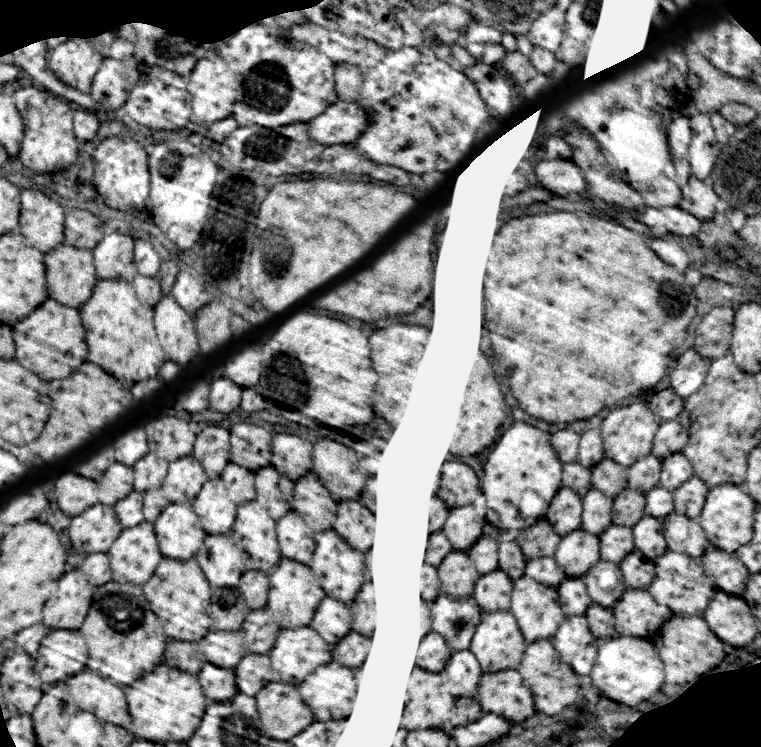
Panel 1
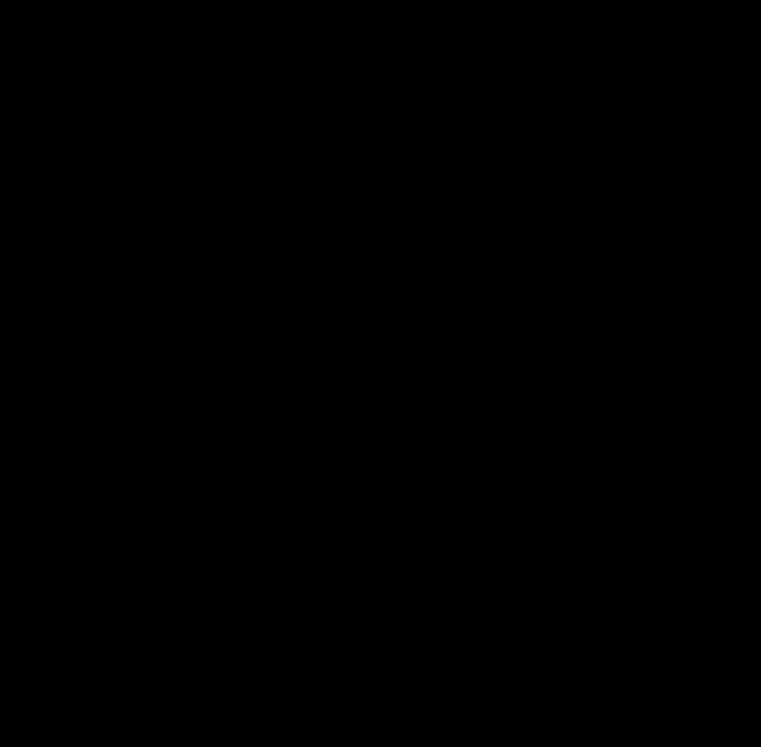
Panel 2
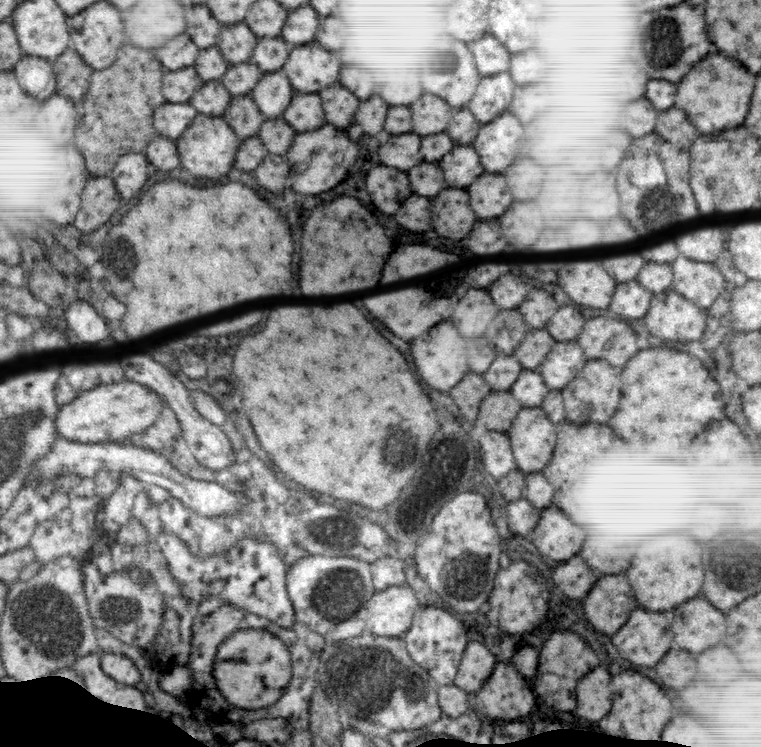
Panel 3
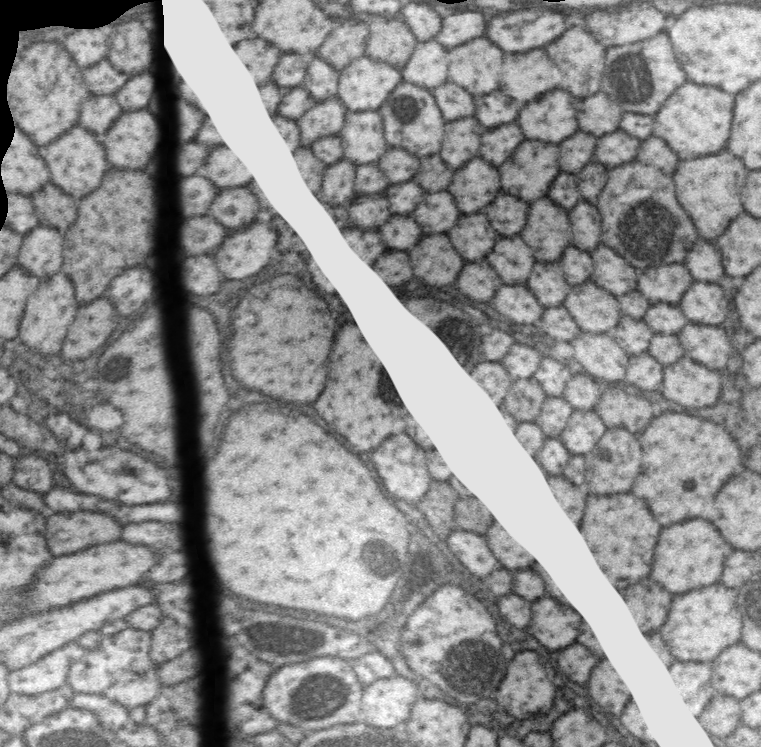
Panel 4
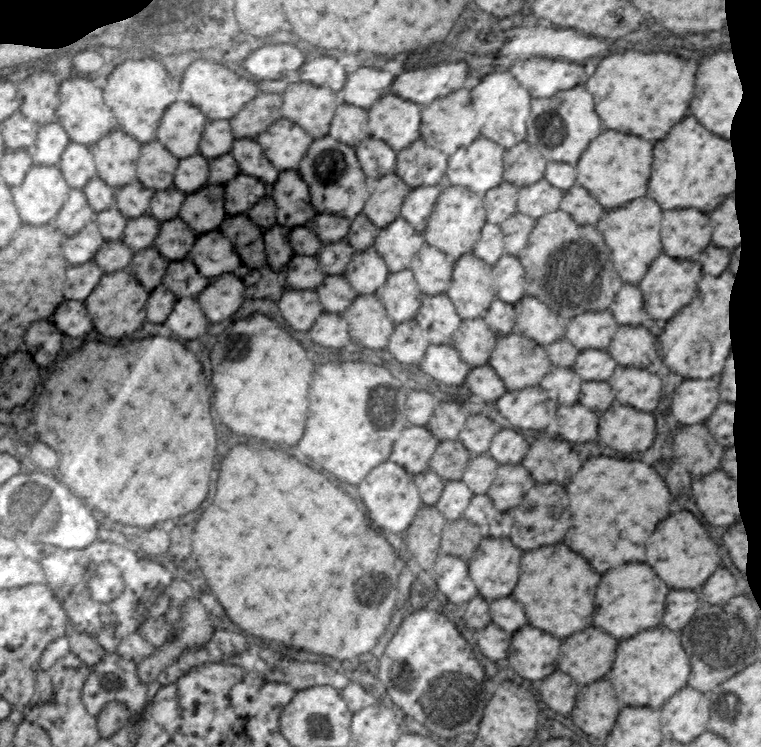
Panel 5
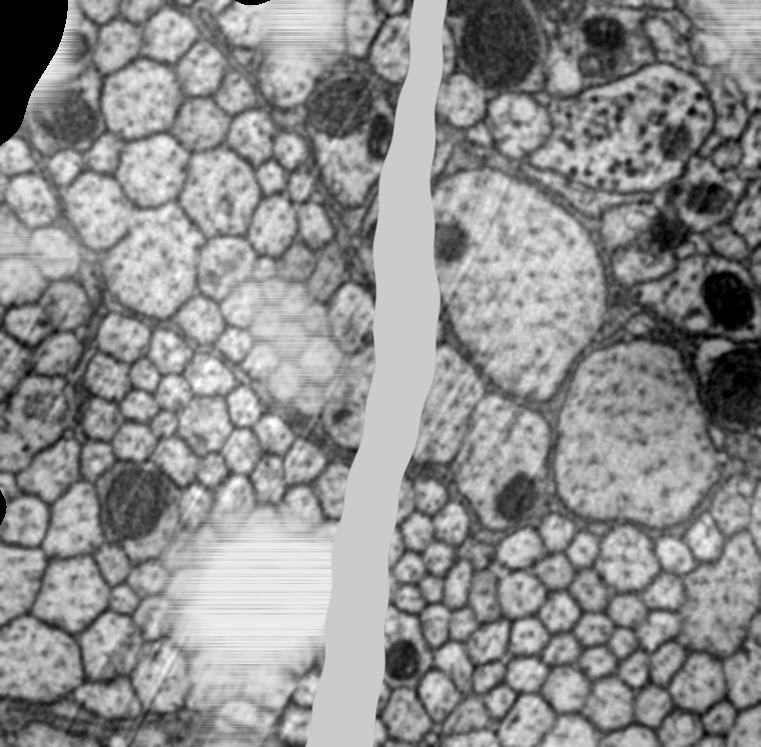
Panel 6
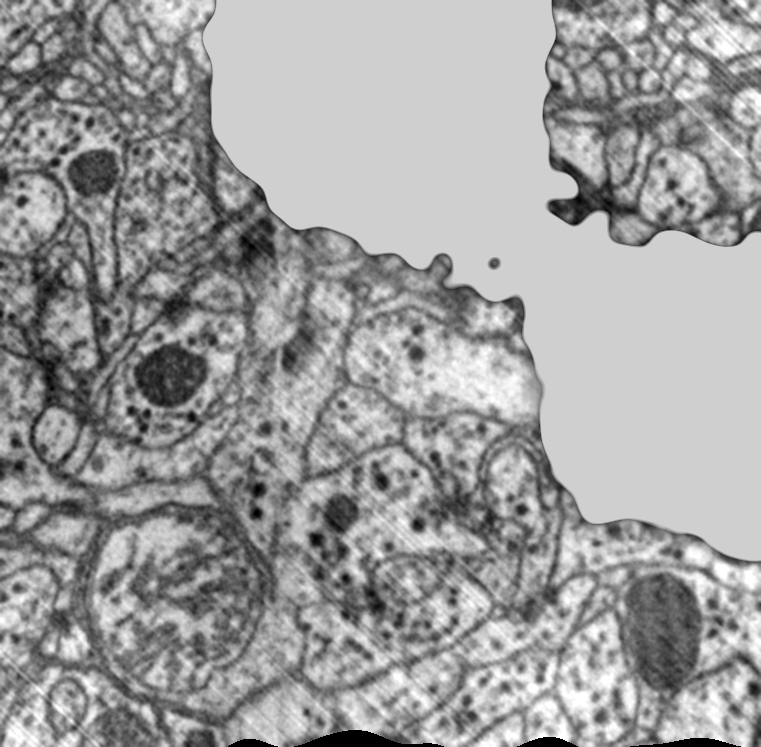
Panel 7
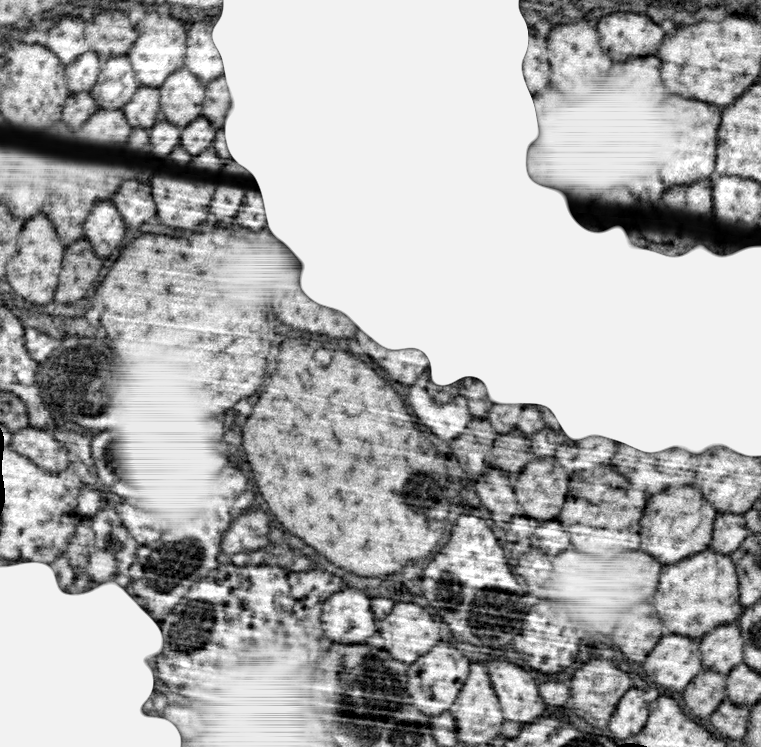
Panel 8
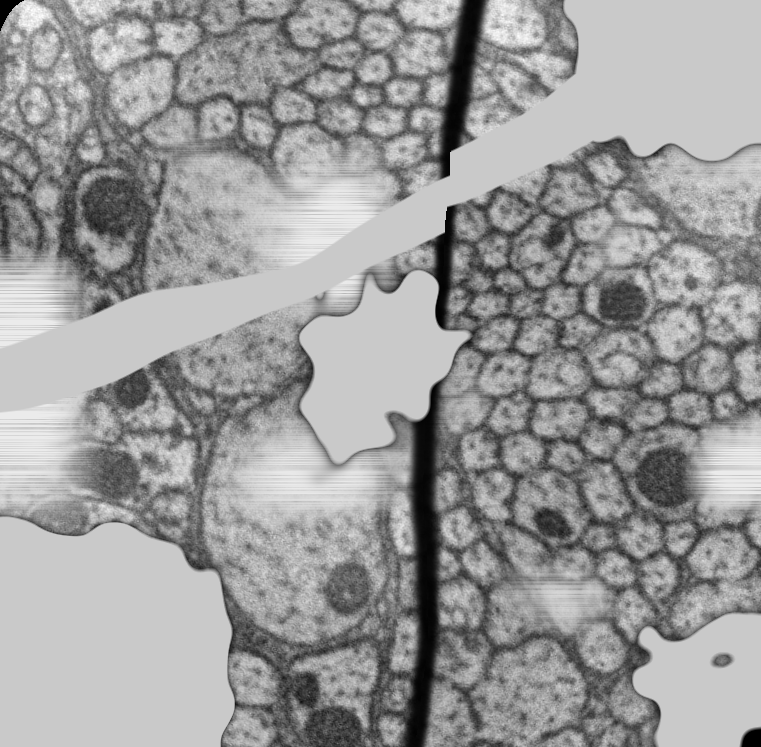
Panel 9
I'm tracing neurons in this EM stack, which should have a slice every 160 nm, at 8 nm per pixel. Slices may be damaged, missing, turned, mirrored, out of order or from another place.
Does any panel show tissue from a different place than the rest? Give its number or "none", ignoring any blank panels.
7

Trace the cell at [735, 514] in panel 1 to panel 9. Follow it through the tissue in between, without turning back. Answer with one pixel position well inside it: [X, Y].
[320, 19]

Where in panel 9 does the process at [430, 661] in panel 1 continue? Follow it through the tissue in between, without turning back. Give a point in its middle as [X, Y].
[587, 262]

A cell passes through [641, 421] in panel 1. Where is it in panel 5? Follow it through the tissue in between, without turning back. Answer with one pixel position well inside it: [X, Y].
[119, 306]

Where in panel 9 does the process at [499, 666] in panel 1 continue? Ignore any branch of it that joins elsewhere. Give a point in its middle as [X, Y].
[491, 123]

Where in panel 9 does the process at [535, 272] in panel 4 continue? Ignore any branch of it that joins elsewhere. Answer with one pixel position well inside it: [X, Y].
[521, 453]

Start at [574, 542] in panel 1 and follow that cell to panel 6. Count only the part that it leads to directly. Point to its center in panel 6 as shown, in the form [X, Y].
[527, 636]

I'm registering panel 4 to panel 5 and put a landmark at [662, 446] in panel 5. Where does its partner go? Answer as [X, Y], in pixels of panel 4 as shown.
[733, 409]

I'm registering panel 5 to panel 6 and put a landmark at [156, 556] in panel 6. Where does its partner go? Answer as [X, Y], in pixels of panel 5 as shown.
[540, 228]

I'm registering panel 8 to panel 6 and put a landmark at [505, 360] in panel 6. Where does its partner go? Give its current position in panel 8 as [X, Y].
[339, 368]

